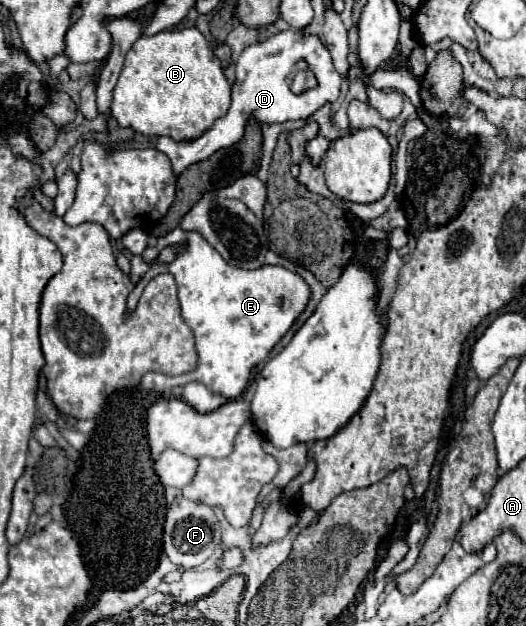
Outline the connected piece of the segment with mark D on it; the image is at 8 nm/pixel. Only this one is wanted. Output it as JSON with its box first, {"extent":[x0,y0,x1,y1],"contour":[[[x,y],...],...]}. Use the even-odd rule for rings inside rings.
{"extent":[156,30,342,176],"contour":[[[286,30],[280,32],[266,42],[258,42],[254,46],[248,46],[238,62],[236,62],[236,82],[232,86],[232,104],[224,118],[218,118],[214,128],[200,136],[198,140],[178,144],[166,136],[158,138],[156,150],[166,154],[172,162],[172,172],[180,176],[188,166],[202,162],[210,158],[220,148],[230,148],[238,140],[242,140],[248,120],[256,120],[258,124],[282,124],[286,120],[300,120],[312,116],[318,108],[322,108],[326,102],[334,102],[340,94],[340,82],[342,76],[336,72],[328,48],[320,42],[316,36],[306,36],[300,30]],[[304,60],[308,68],[314,72],[314,78],[318,86],[314,90],[306,90],[302,94],[294,94],[288,84],[288,76],[294,70],[294,66]]]}

